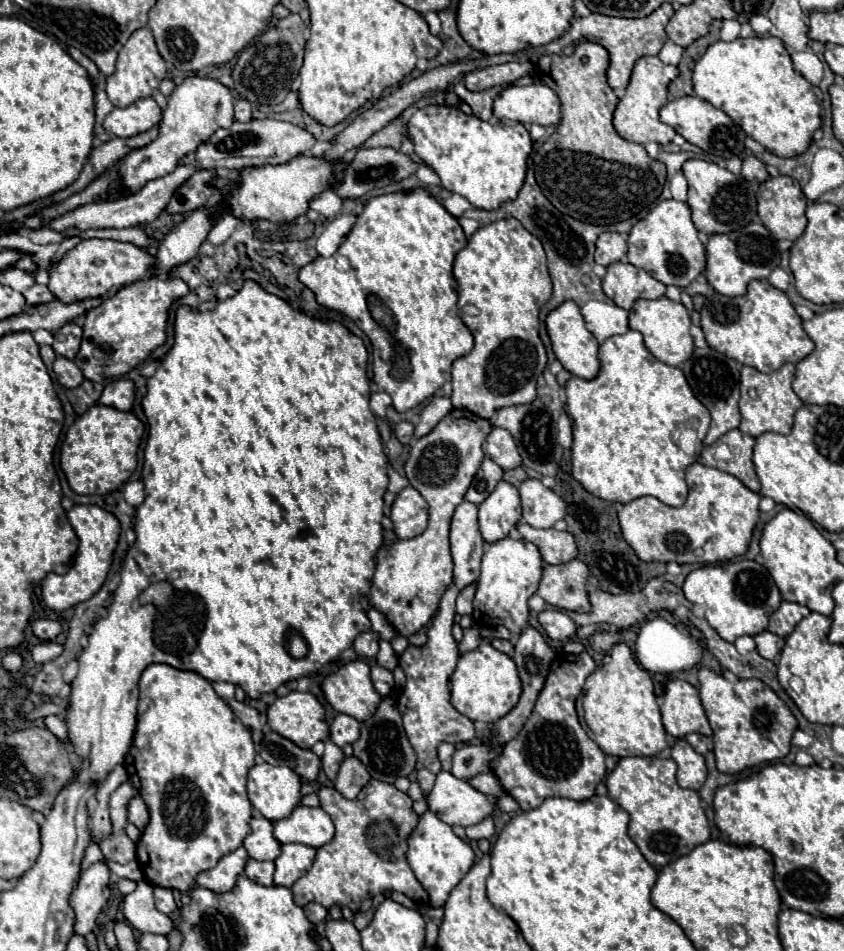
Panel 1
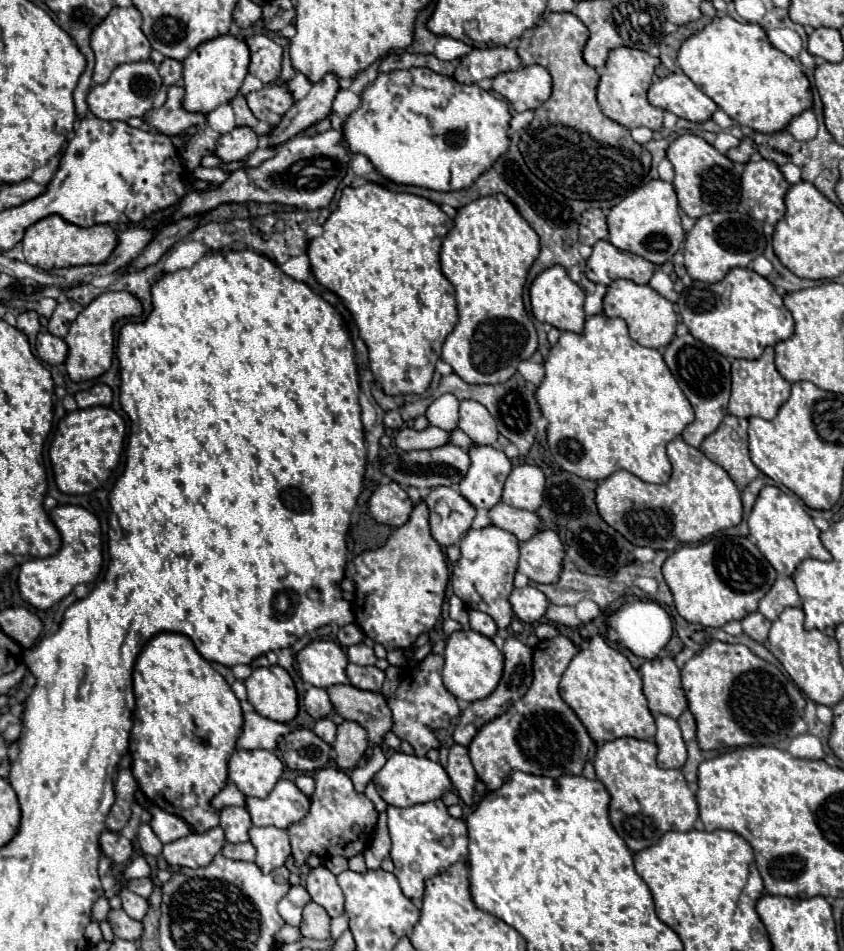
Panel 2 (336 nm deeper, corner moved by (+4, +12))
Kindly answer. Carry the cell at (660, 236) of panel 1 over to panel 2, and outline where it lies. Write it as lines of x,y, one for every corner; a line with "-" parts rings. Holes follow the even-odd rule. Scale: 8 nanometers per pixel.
650,180
636,188
624,200
610,208
608,216
608,240
626,252
638,254
652,264
668,262
684,242
684,230
680,226
680,208
674,186
664,180

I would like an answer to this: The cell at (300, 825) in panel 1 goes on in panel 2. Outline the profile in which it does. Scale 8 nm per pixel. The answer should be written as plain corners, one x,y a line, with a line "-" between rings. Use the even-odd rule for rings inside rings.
278,780
274,790
264,798
246,798
246,810
250,812
254,826
288,828
292,822
300,822
310,810
310,800
290,780

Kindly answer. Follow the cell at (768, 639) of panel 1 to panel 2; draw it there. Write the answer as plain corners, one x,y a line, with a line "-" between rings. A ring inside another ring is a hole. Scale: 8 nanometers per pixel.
752,612
752,614
748,614
748,616
742,620
742,630
744,630
750,638
754,638
756,642
760,642
760,644
766,642
770,626
772,626
772,622
770,622
768,618
764,618
760,612

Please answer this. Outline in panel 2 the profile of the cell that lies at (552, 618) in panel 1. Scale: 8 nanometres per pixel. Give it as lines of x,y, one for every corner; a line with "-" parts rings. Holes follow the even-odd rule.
532,586
514,588
508,602
510,602
514,614
522,622
528,622
528,624
542,620
542,616
546,614
546,608
548,608
548,598
544,598
544,594

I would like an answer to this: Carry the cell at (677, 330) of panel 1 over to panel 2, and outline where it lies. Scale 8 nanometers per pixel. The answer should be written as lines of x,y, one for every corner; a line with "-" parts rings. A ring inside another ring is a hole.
622,278
614,280
608,286
606,296
604,296
604,314
622,318
628,324
630,338
642,346
648,346
648,348
668,346
668,342
674,338
676,324
678,324
672,302
668,302
664,296
660,296
650,286
640,286
630,280
622,280

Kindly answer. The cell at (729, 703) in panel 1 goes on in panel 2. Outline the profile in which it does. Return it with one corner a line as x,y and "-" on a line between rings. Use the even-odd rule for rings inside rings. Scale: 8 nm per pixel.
710,640
684,668
682,688
688,710
696,718
696,740
702,750
736,746
772,746
788,738
792,724
802,716
806,700
800,690
774,664
752,654
744,644

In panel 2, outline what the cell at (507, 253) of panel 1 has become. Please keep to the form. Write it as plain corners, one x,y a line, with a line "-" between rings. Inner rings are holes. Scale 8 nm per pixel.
482,196
466,206
462,206
454,218
454,228
444,236
440,248
440,264
444,276
456,288
456,304
458,304
458,324
446,336
442,346
442,360
448,362
454,372
464,378
468,384
496,384
506,382
516,372
518,364
530,358
538,348
536,328
530,322
524,302
522,290
526,284
526,274
536,256
540,254
538,234
530,228
530,224
520,216
516,206
504,196

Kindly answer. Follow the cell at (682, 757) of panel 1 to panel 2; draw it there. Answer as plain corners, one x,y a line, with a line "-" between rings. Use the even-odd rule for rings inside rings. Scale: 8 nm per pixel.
656,716
656,746
658,746
658,756
656,762
662,768
682,768
686,762
686,744
680,734
680,726
674,718
670,716

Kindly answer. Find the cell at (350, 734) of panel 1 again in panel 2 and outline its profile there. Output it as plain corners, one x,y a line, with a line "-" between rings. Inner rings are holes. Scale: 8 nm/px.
310,686
304,694
304,708
306,712
312,716
312,718
324,718
332,712
332,702
326,694
324,688
316,688
316,686

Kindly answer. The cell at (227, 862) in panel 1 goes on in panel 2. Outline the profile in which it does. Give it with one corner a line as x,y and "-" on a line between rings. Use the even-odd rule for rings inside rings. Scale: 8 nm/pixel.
214,826
206,832
190,832
188,836
164,844
162,856
170,866
200,868
212,862
212,858
222,850
224,844
224,832
220,830
220,826

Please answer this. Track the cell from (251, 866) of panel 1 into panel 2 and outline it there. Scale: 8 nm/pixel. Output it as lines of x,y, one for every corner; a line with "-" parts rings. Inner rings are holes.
226,842
224,848
222,848
222,854
226,858
232,858
232,860
248,860
248,862
252,862
256,858
256,848
250,842
242,842
242,844

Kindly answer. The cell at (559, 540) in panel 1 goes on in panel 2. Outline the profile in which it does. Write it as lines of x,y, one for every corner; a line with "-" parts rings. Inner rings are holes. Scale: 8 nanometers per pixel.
498,502
496,506
492,506
488,510
488,518
494,526
508,530
518,540
532,538
532,534
536,534
536,530
540,528
540,518
534,512
514,508
504,502

